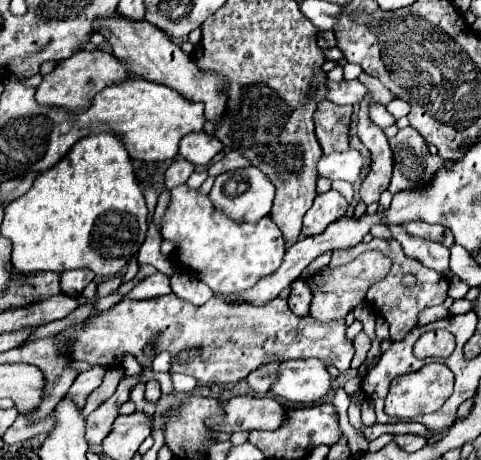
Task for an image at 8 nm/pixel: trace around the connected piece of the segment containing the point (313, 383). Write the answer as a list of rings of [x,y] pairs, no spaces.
[[[296,359],[296,361],[282,361],[280,377],[272,387],[272,393],[292,403],[318,403],[330,389],[332,389],[332,377],[318,359]]]

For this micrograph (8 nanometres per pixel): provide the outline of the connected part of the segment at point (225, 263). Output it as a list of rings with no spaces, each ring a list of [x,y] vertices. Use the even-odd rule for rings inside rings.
[[[180,185],[170,191],[170,207],[162,217],[162,237],[176,243],[176,259],[184,267],[192,267],[196,277],[214,293],[234,293],[252,287],[256,279],[270,275],[280,267],[284,257],[284,237],[276,223],[266,215],[256,225],[232,223],[214,211],[206,195]]]

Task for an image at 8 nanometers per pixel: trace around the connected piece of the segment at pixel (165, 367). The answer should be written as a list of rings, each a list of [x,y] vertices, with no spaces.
[[[167,351],[158,354],[152,363],[152,370],[154,372],[169,372],[171,355]]]

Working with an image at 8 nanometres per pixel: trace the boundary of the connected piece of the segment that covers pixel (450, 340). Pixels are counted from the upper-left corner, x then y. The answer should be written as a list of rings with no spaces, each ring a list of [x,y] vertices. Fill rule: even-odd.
[[[428,331],[424,333],[416,345],[414,345],[414,355],[418,359],[426,357],[448,357],[454,351],[454,335],[450,331]]]

